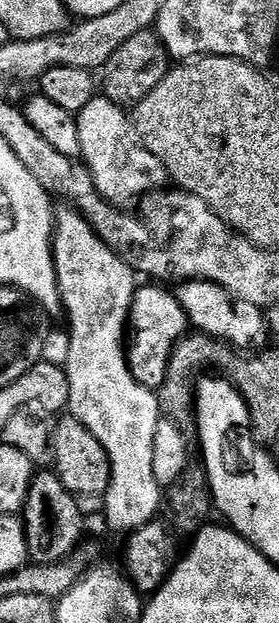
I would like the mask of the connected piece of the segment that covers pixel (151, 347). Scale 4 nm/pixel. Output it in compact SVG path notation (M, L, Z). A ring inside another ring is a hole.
M161 284L138 285L133 306L129 309L127 357L131 372L140 386L154 392L161 389L167 376L167 364L173 355L173 347L181 341L186 330L185 313L172 289Z

